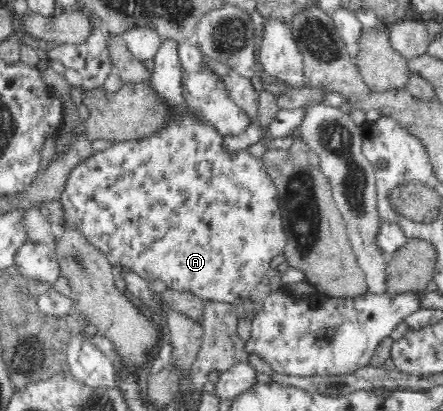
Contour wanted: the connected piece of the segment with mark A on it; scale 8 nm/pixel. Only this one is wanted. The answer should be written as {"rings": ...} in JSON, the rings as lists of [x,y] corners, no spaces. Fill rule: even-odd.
{"rings":[[[163,39],[163,43],[158,47],[157,54],[154,56],[154,70],[150,84],[157,94],[160,94],[169,100],[174,109],[174,120],[168,128],[148,136],[148,138],[132,139],[125,141],[116,141],[102,150],[95,152],[82,164],[78,164],[76,168],[65,180],[64,188],[61,190],[61,201],[64,205],[64,213],[68,225],[76,226],[76,230],[80,231],[81,237],[98,250],[102,251],[106,258],[112,264],[114,272],[120,273],[121,270],[130,270],[138,274],[141,278],[148,280],[149,278],[160,278],[168,284],[168,288],[176,288],[176,290],[190,290],[196,296],[204,298],[204,300],[226,302],[228,304],[238,305],[244,298],[254,298],[258,294],[258,290],[263,285],[263,278],[270,271],[270,262],[274,256],[280,254],[281,250],[287,242],[287,236],[284,235],[284,228],[281,219],[279,207],[278,189],[272,180],[272,177],[266,172],[263,160],[259,157],[254,157],[248,153],[247,149],[242,149],[236,152],[224,152],[221,147],[222,135],[210,125],[204,122],[197,122],[195,118],[187,116],[183,112],[186,106],[182,63],[180,63],[180,55],[178,55],[179,42],[174,39]]]}

